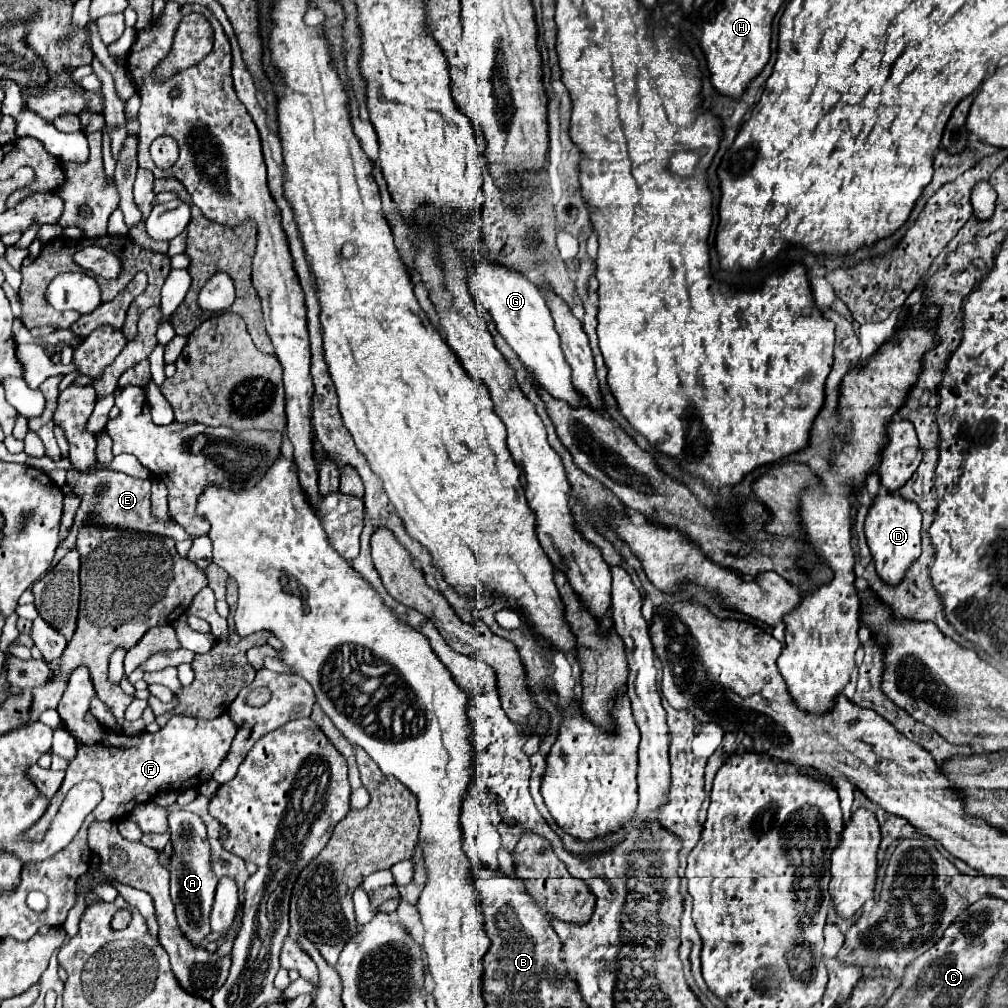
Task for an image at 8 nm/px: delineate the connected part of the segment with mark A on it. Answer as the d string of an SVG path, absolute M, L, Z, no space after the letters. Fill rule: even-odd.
M177 809L169 811L169 831L173 843L171 855L171 899L175 903L175 915L181 931L191 943L199 943L209 933L209 911L217 887L217 879L209 865L209 841L207 829L199 815Z

